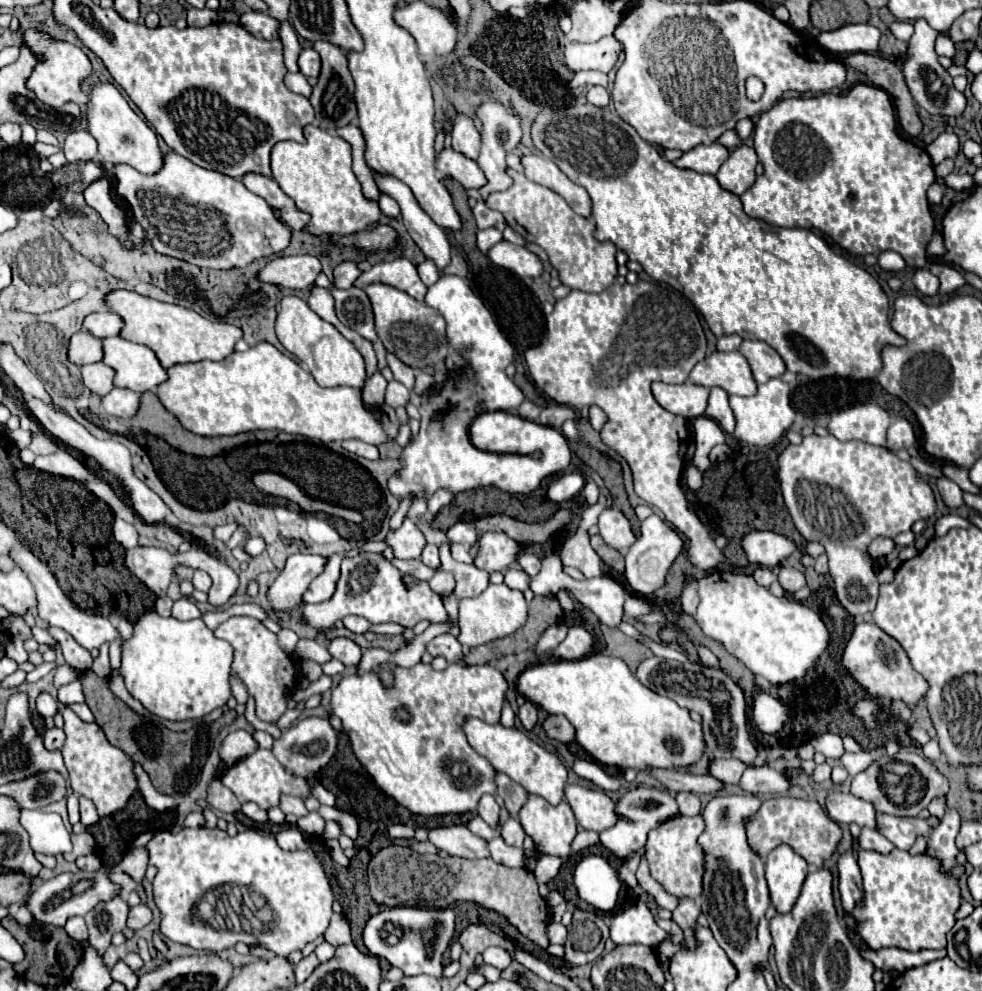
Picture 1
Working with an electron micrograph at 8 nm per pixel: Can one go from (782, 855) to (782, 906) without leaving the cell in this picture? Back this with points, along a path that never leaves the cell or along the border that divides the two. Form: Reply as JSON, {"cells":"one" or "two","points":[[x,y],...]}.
{"cells":"one","points":[[782,881]]}

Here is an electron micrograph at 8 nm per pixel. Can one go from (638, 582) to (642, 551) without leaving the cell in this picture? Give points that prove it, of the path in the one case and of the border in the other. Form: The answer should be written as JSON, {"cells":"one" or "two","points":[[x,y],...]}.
{"cells":"one","points":[[630,565]]}

